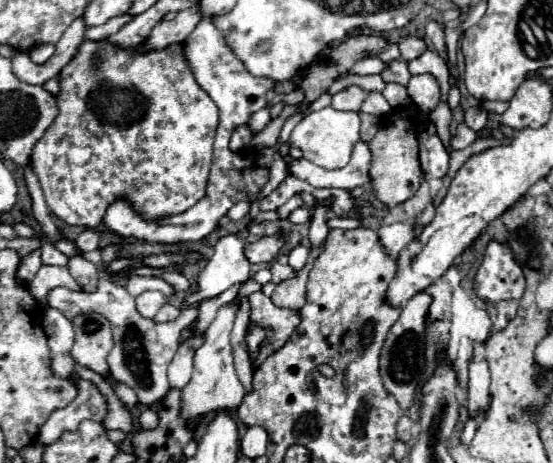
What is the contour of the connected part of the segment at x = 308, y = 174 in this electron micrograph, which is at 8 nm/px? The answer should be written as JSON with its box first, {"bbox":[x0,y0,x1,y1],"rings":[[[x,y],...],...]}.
{"bbox":[285,142,371,190],"rings":[[[357,142],[355,150],[351,154],[351,160],[341,170],[325,170],[321,166],[315,166],[307,158],[291,158],[285,156],[287,168],[291,174],[295,174],[299,180],[309,182],[317,188],[345,188],[353,190],[355,186],[365,186],[371,182],[369,170],[371,170],[371,150],[365,142]]]}

